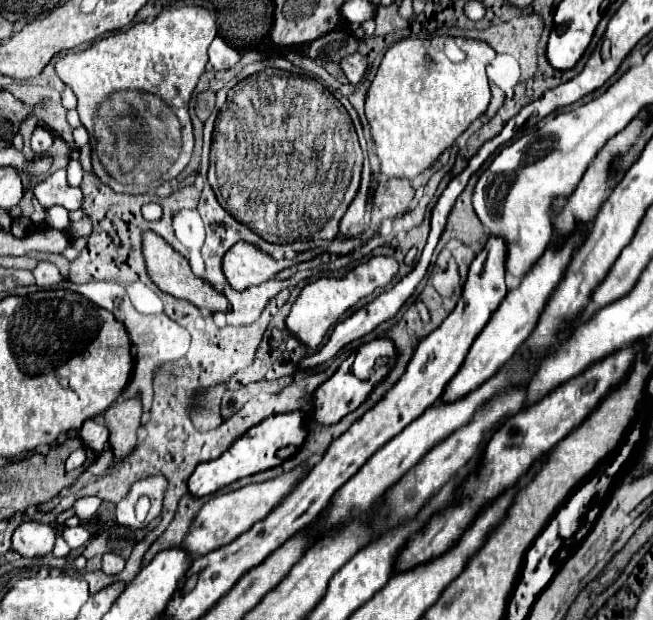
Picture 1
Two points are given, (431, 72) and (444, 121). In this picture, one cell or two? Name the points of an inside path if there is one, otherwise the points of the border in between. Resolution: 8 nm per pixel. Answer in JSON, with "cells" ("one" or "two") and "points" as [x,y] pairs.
{"cells":"one","points":[[450,96]]}

